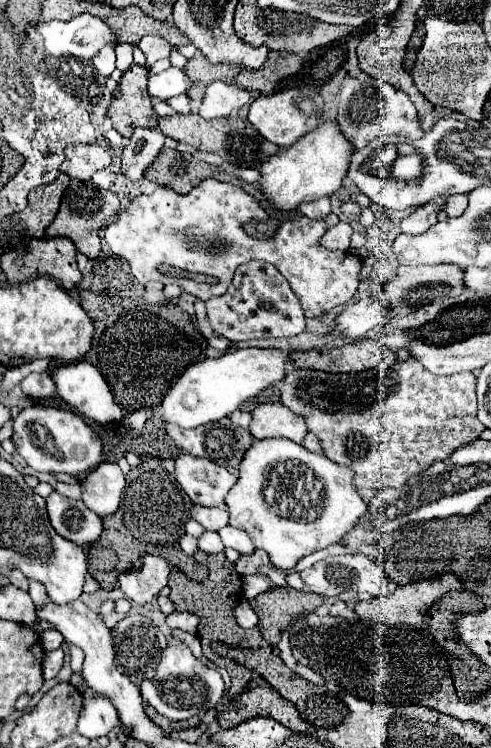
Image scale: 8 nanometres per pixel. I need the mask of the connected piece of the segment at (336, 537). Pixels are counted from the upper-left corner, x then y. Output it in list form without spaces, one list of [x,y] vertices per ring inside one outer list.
[[[286,438],[254,442],[240,464],[238,482],[226,496],[230,526],[246,530],[254,546],[264,550],[270,564],[290,570],[300,558],[342,542],[366,514],[366,504],[352,486],[354,472],[322,454],[312,454]]]

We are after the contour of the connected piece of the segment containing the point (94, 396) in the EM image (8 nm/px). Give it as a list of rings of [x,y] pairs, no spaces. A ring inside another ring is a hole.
[[[74,362],[74,364],[64,364],[64,366],[56,366],[50,374],[52,382],[56,384],[56,392],[58,396],[72,406],[78,414],[86,416],[88,420],[94,420],[98,424],[110,424],[110,422],[118,422],[122,420],[122,410],[120,406],[114,402],[112,390],[106,384],[106,380],[102,378],[102,374],[98,372],[96,366],[92,366],[90,362]]]

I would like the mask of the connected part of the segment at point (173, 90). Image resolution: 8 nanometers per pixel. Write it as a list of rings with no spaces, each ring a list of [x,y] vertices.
[[[168,68],[164,72],[150,74],[150,78],[148,78],[150,96],[160,98],[160,100],[168,100],[172,96],[186,94],[186,90],[188,90],[186,74],[184,74],[184,70],[178,70],[178,68]]]

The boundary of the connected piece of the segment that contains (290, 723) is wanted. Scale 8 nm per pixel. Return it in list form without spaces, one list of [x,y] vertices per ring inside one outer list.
[[[254,676],[246,684],[244,692],[230,700],[230,706],[218,714],[218,722],[222,728],[234,728],[254,716],[274,718],[276,722],[296,732],[308,732],[310,728],[310,724],[302,720],[298,708],[282,698],[262,676]]]

